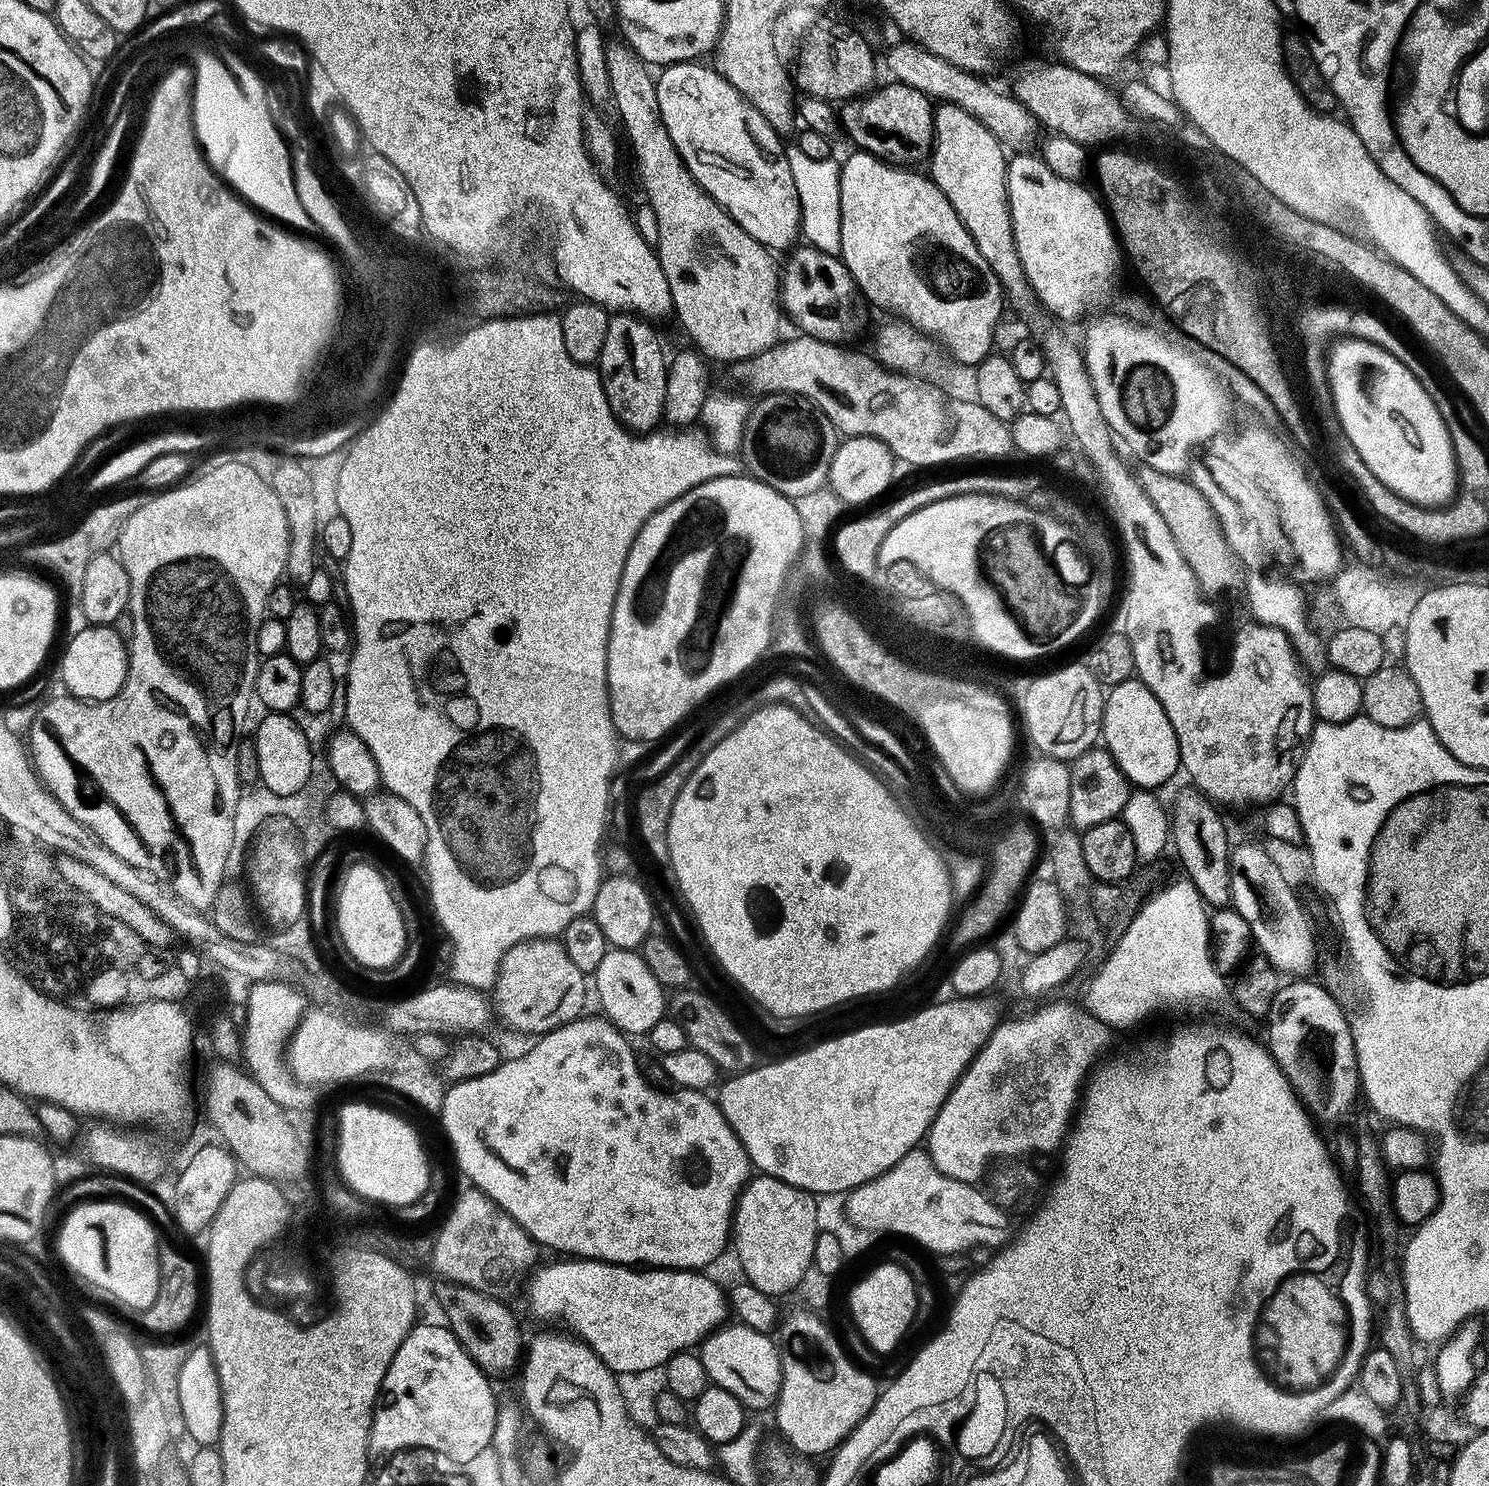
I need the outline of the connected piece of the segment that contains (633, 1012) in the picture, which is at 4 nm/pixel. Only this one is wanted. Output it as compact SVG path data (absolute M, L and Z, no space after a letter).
M612 948L602 958L594 980L603 1015L623 1033L643 1037L666 1016L666 989L654 978L639 951Z

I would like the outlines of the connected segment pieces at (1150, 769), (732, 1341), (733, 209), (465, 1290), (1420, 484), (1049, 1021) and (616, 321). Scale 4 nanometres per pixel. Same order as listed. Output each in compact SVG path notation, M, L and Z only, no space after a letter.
M1133 678L1107 689L1104 701L1102 744L1120 767L1129 784L1137 789L1156 790L1180 767L1178 738L1162 702L1139 679Z
M741 1322L725 1323L723 1326L715 1329L705 1340L700 1341L698 1345L698 1355L702 1366L706 1366L706 1374L709 1381L715 1387L722 1390L730 1390L734 1398L738 1398L744 1403L745 1409L768 1408L775 1405L780 1387L782 1386L782 1352L778 1347L777 1341L767 1332L759 1332L752 1329L747 1324Z
M699 61L670 64L657 75L660 117L696 182L752 238L772 252L789 251L801 233L801 204L781 135L720 72Z
M440 1277L433 1279L433 1286L435 1296L448 1314L448 1327L486 1376L497 1378L519 1365L524 1352L524 1337L515 1314L504 1305L507 1303L503 1299Z
M1355 338L1340 342L1336 360L1326 365L1326 371L1343 439L1369 461L1389 460L1396 464L1396 476L1383 477L1384 484L1394 494L1422 508L1447 505L1458 487L1456 459L1446 422L1438 414L1434 398L1386 350Z
M1061 998L1056 1002L1029 1016L1020 1016L1005 1024L1004 1021L997 1023L990 1038L968 1063L966 1071L956 1079L956 1085L928 1127L926 1137L927 1154L942 1174L976 1184L985 1179L993 1162L1005 1158L1028 1158L1031 1152L1055 1153L1063 1145L1078 1111L1082 1089L1101 1059L1100 1052L1111 1046L1114 1032L1091 1016L1085 1007L1080 1005L1079 1008L1078 1003Z
M613 313L596 363L611 412L634 434L653 431L664 415L668 356L653 328L647 319L633 313Z

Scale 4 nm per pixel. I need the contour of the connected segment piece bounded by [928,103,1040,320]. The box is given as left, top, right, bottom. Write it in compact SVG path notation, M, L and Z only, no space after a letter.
M941 103L935 110L935 138L933 140L932 154L928 159L929 177L944 193L947 201L954 207L962 224L966 226L975 244L982 251L986 262L994 270L1000 285L1003 286L1004 295L1009 307L1014 311L1021 311L1028 320L1034 319L1040 311L1033 288L1022 270L1021 259L1018 258L1017 246L1013 238L1013 224L1010 218L1008 202L1008 158L1000 141L990 130L973 115L958 105Z

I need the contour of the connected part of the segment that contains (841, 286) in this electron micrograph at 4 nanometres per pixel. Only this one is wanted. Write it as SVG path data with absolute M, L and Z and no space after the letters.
M797 247L788 257L793 256L782 264L780 302L783 311L796 319L801 333L836 345L852 342L868 320L869 309L860 289L839 255L803 247Z

